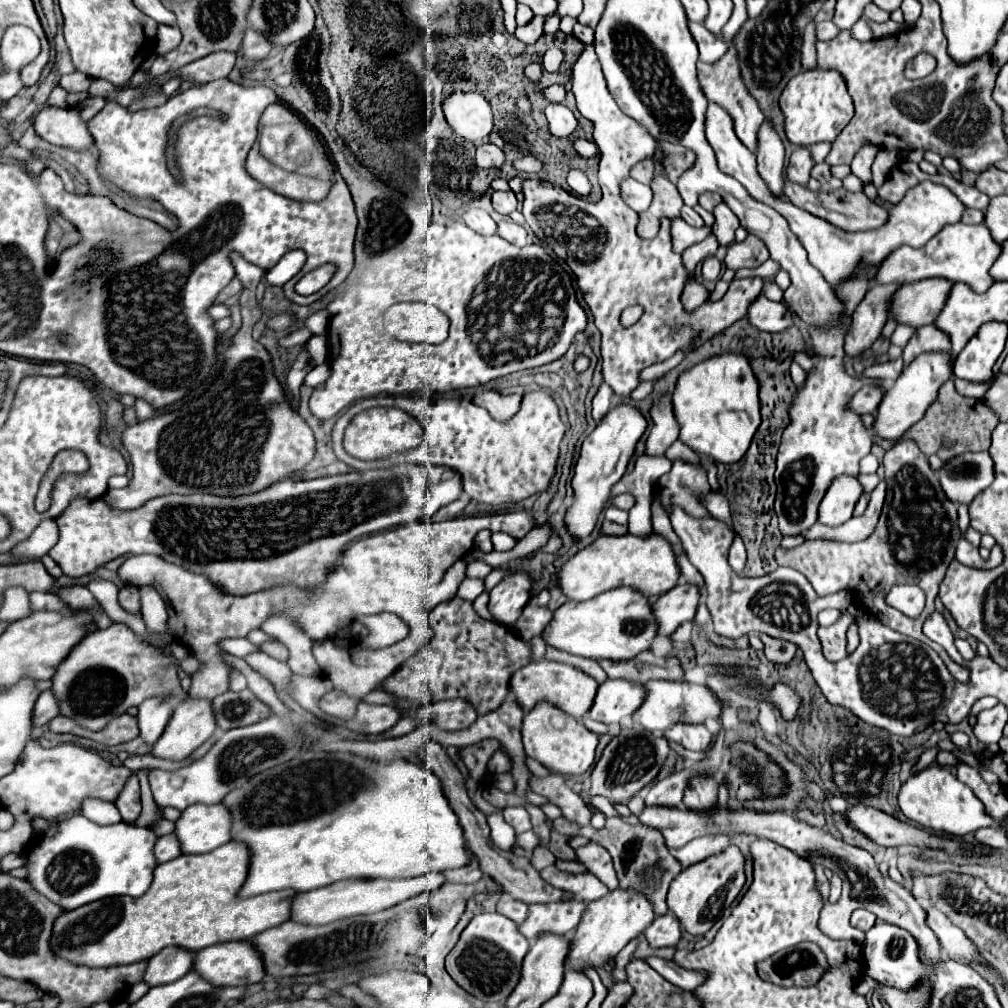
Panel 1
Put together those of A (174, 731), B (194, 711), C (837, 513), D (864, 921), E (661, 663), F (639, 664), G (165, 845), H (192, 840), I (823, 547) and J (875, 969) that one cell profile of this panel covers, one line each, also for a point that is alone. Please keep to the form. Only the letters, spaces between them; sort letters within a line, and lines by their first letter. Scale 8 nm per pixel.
A B
C
D
E F
G
H
I
J

